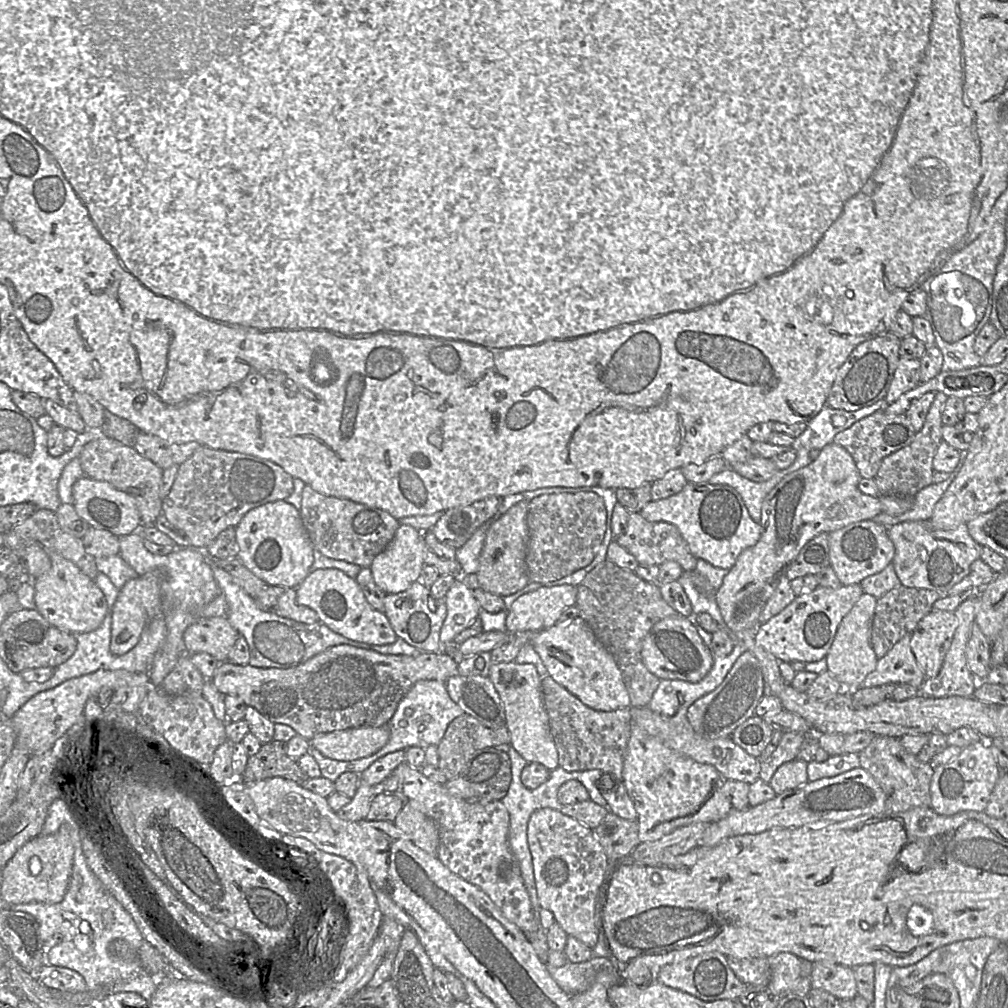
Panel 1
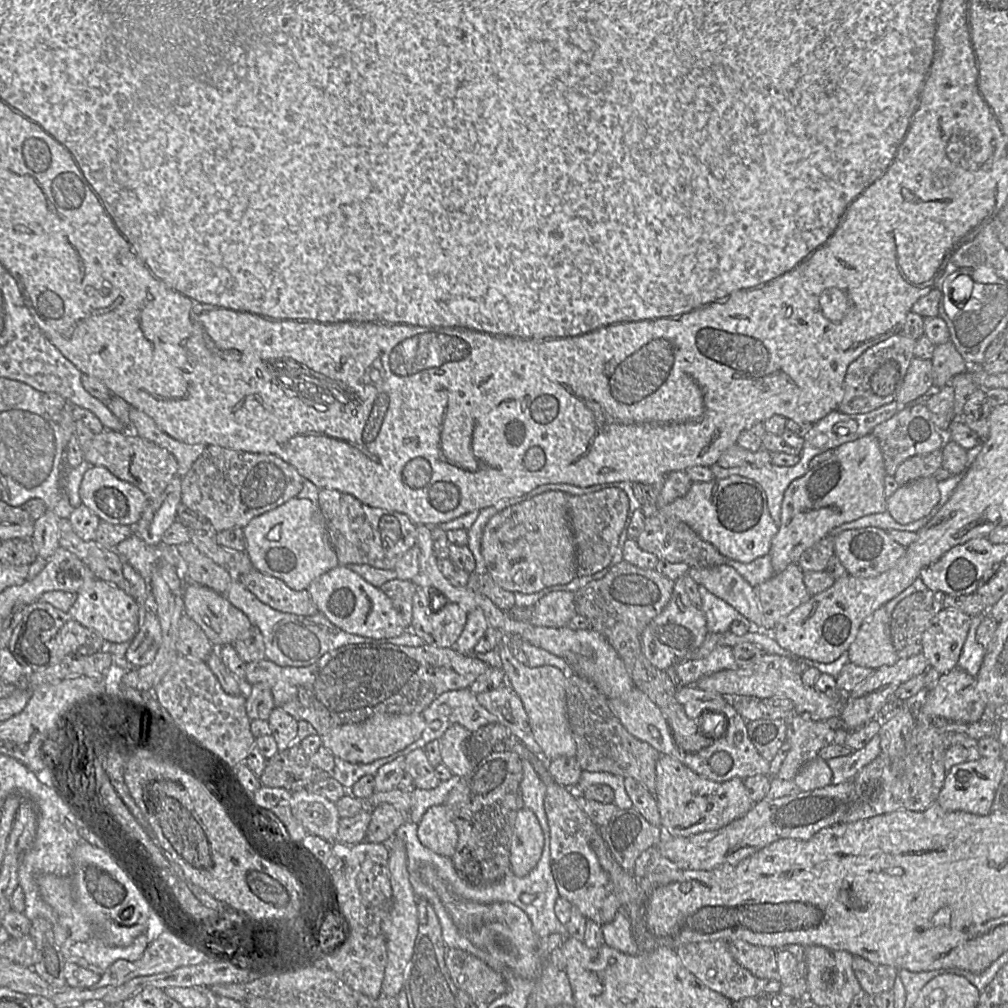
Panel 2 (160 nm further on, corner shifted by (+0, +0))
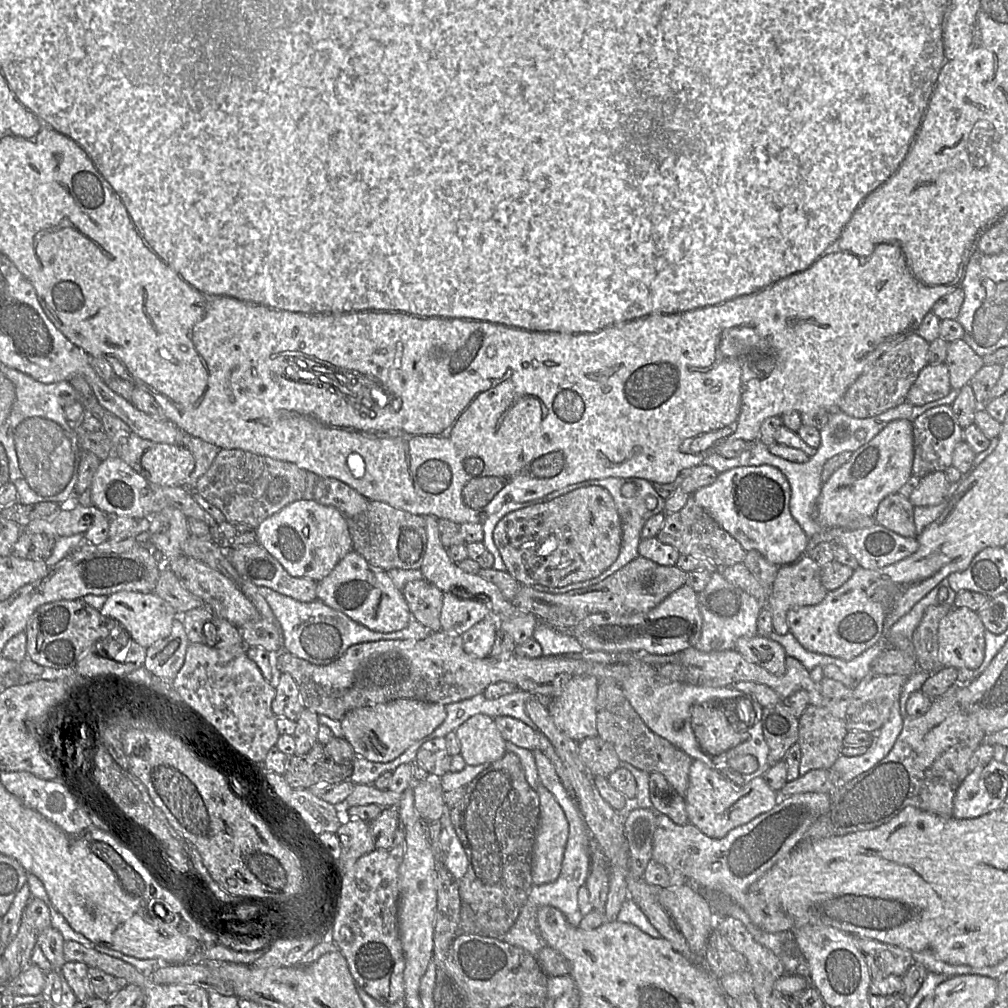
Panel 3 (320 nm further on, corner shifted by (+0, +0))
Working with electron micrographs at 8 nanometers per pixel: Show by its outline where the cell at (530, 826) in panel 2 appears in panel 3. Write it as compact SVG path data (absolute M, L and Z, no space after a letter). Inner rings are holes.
M541 783L536 788L540 801L540 825L532 859L533 885L558 879L569 837L569 822L556 797Z

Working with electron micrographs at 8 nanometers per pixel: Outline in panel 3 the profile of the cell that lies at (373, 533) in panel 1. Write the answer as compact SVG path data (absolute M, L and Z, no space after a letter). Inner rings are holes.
M369 501L366 511L350 520L347 527L352 548L375 569L419 570L426 549L427 535L424 516L396 509L384 502Z

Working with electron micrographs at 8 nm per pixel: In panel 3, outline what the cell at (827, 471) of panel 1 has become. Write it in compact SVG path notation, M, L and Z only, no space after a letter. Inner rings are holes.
M909 419L889 422L874 438L852 452L851 458L839 467L821 486L816 503L816 520L824 529L844 527L859 517L873 516L879 503L895 493L912 475L914 456L913 426Z

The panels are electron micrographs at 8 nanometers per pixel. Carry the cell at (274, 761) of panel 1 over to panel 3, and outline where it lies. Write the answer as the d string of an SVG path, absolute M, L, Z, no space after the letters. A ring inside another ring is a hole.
M316 742L303 755L293 755L287 763L283 777L292 789L309 789L317 784L332 784L349 781L353 772L352 762L338 764Z

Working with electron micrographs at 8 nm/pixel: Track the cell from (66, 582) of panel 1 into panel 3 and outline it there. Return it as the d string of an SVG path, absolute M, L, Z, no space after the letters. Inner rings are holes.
M120 591L113 593L107 596L99 612L105 617L116 620L133 641L146 649L169 636L173 621L178 617L175 609L153 592Z

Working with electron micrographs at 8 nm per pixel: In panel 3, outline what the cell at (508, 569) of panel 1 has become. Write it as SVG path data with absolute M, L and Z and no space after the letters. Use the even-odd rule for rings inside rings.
M600 486L577 488L548 502L506 514L493 530L493 541L505 563L506 571L520 585L534 588L560 588L599 576L618 558L622 526L611 494Z

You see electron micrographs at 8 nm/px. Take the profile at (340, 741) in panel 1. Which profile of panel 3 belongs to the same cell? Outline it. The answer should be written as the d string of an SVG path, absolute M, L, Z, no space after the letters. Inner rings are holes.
M397 699L376 706L356 708L345 714L340 720L341 735L352 746L356 756L363 757L372 762L386 763L400 756L415 742L430 735L446 718L445 705L424 702L414 699Z

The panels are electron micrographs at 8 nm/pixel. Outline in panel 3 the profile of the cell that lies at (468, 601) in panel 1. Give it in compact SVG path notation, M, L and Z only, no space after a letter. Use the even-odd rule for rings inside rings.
M492 616L478 622L461 636L464 651L476 658L490 656L497 630L497 621Z

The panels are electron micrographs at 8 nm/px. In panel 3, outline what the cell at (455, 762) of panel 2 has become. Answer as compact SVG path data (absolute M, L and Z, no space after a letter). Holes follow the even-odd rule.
M478 714L470 717L455 734L466 765L491 764L506 752L505 740L494 720L488 716Z

